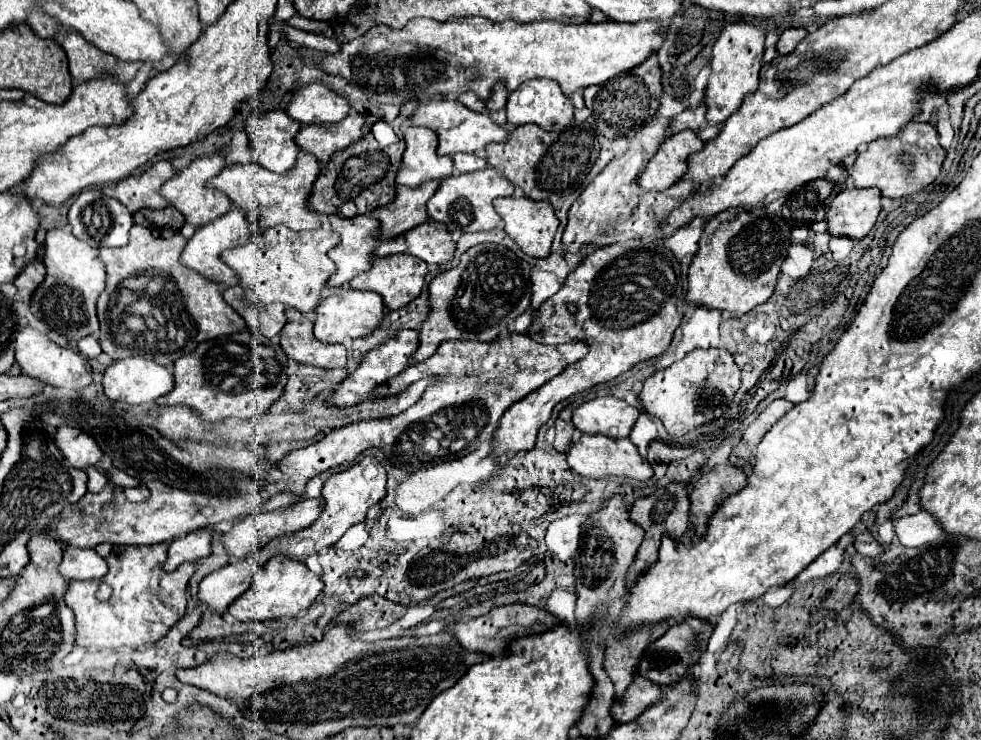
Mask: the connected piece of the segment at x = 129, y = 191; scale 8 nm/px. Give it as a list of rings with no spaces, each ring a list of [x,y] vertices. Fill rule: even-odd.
[[[171,160],[155,162],[151,168],[147,168],[141,174],[129,176],[127,180],[121,180],[117,184],[109,184],[99,188],[105,196],[117,198],[123,206],[127,206],[129,212],[137,212],[141,208],[165,208],[171,206],[159,192],[161,184],[173,178],[177,170],[173,168]]]

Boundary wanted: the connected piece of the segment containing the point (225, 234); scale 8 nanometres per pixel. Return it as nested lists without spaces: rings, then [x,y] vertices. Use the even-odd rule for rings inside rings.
[[[235,206],[235,208],[229,210],[227,214],[223,214],[223,216],[219,216],[217,220],[213,220],[213,222],[209,222],[209,224],[205,224],[205,226],[201,226],[201,228],[195,230],[193,238],[187,242],[187,246],[185,246],[183,254],[181,254],[181,264],[185,264],[185,266],[189,266],[189,268],[193,268],[193,270],[197,270],[197,272],[201,272],[201,274],[205,274],[207,278],[211,278],[211,280],[215,280],[215,282],[233,286],[233,284],[239,282],[237,272],[233,272],[233,270],[221,260],[221,254],[223,254],[223,250],[227,250],[227,248],[243,246],[245,242],[249,242],[249,238],[253,238],[253,232],[251,232],[249,226],[247,226],[245,210],[241,210],[241,208]]]

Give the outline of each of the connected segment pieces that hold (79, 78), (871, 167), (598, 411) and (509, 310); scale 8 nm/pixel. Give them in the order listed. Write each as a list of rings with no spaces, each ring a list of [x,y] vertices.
[[[69,32],[61,48],[69,58],[69,72],[77,84],[99,78],[103,70],[117,74],[121,82],[131,82],[139,66],[143,64],[143,62],[125,62],[115,58],[113,54],[105,54],[103,50],[97,50],[97,46],[93,46],[91,42],[85,42],[85,38],[81,38],[81,34],[77,32]]]
[[[909,122],[899,136],[879,138],[871,142],[865,152],[861,152],[855,164],[849,168],[849,176],[853,178],[857,188],[879,188],[883,196],[903,198],[919,192],[927,184],[931,184],[941,170],[945,160],[945,150],[939,144],[939,134],[929,122]]]
[[[615,396],[589,400],[575,408],[573,422],[585,434],[605,434],[609,438],[627,438],[641,410]]]
[[[501,244],[473,246],[461,254],[459,266],[435,276],[429,284],[431,314],[421,326],[415,360],[425,360],[445,340],[491,342],[531,304],[531,266]]]

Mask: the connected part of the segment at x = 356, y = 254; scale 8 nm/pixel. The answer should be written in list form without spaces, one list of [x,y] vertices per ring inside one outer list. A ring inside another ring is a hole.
[[[331,214],[329,222],[331,222],[333,230],[341,234],[341,244],[329,252],[329,258],[337,266],[337,272],[331,276],[329,286],[343,286],[345,282],[351,282],[351,278],[355,278],[357,274],[369,270],[371,260],[373,260],[373,250],[383,240],[383,234],[381,234],[381,228],[379,228],[381,224],[371,214],[353,216],[353,218],[341,218],[341,214]]]

